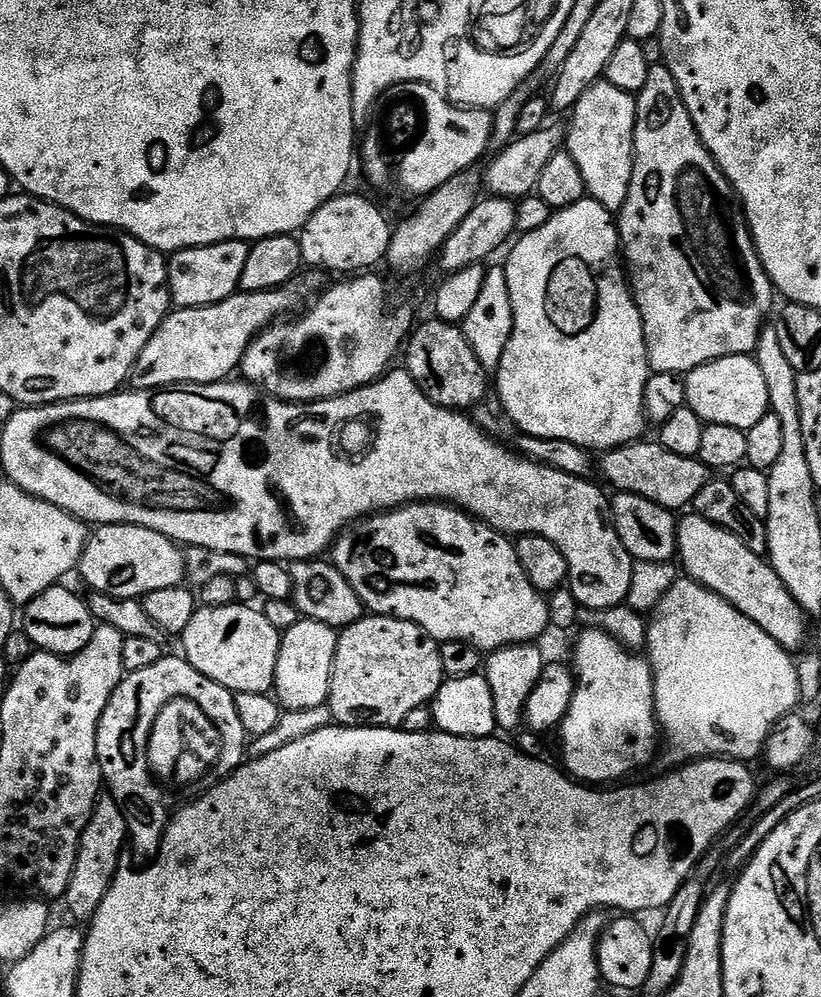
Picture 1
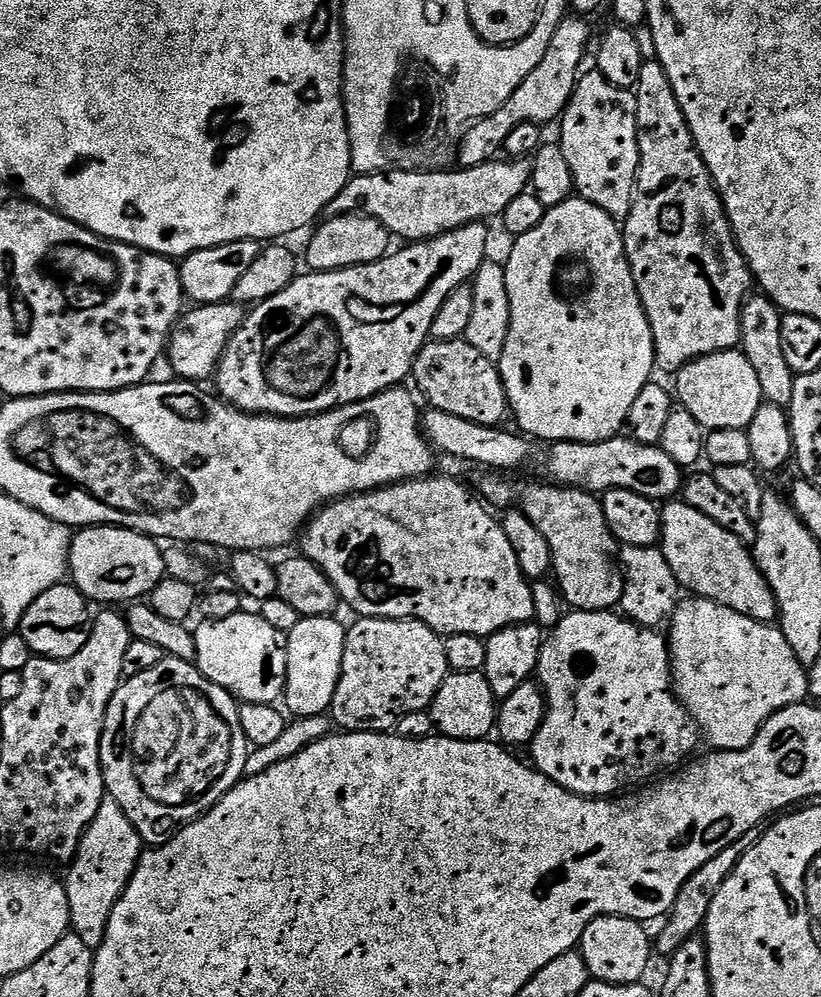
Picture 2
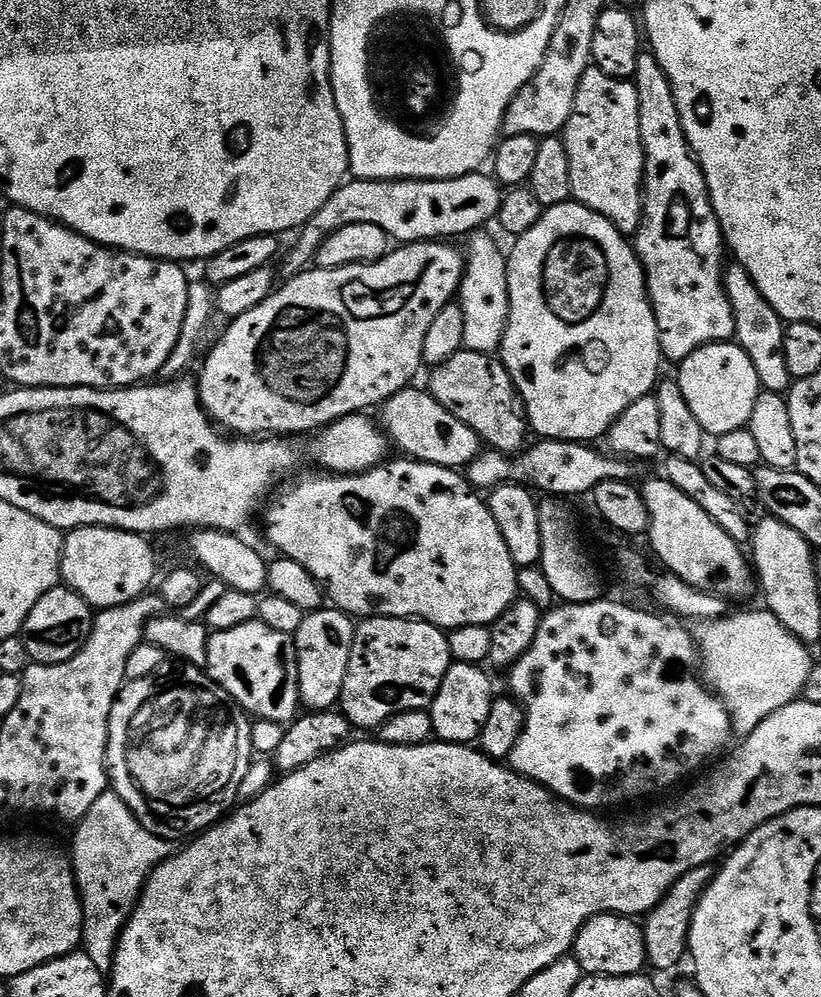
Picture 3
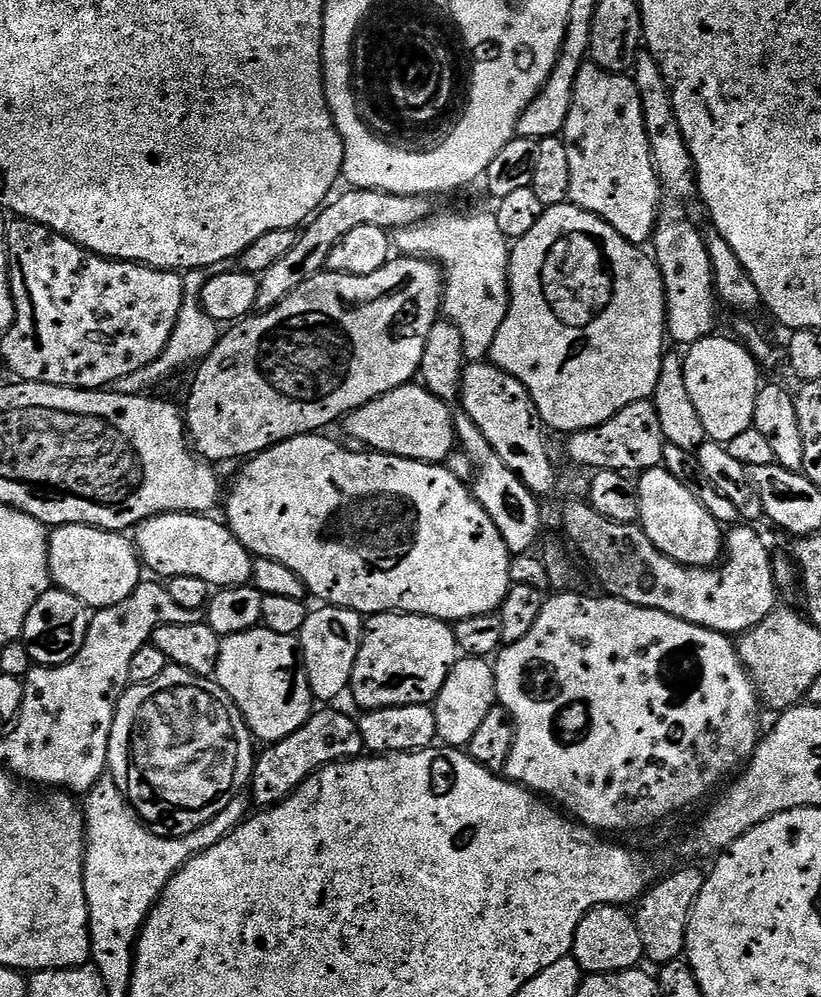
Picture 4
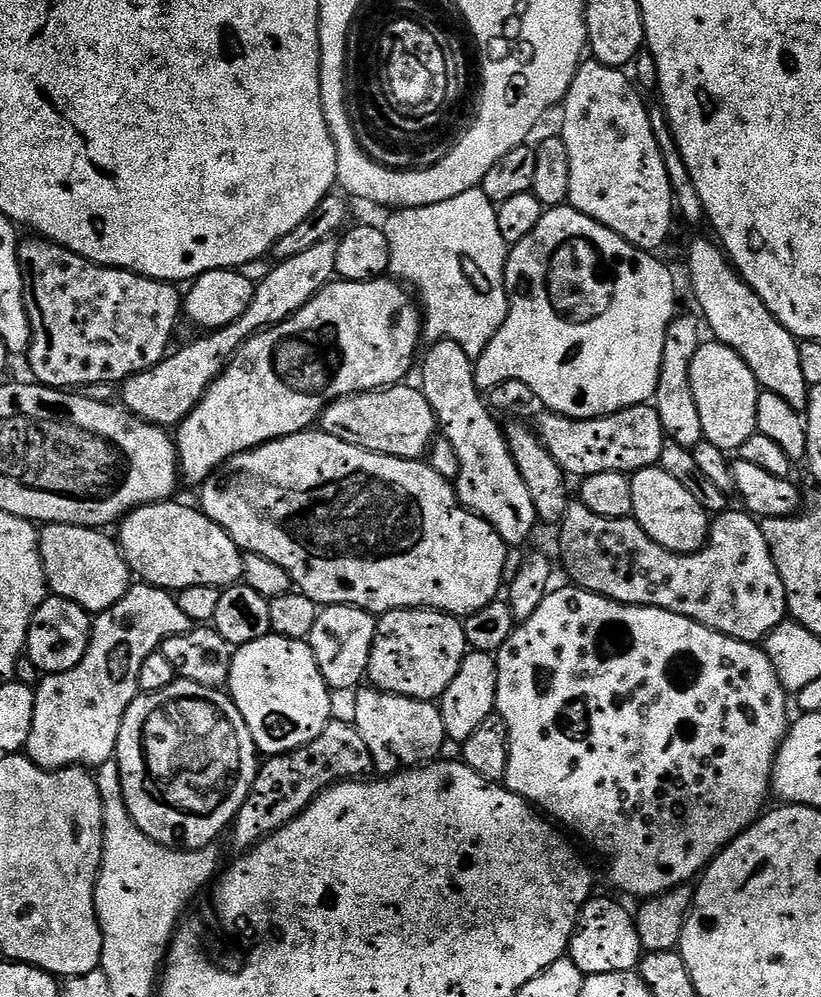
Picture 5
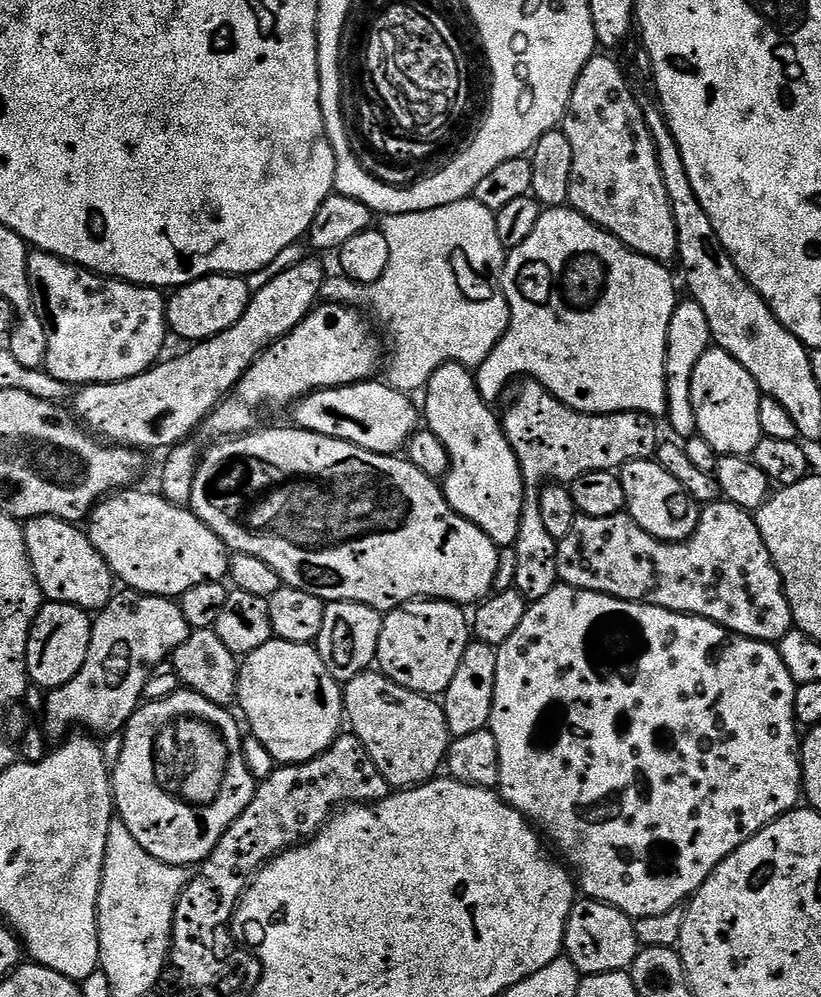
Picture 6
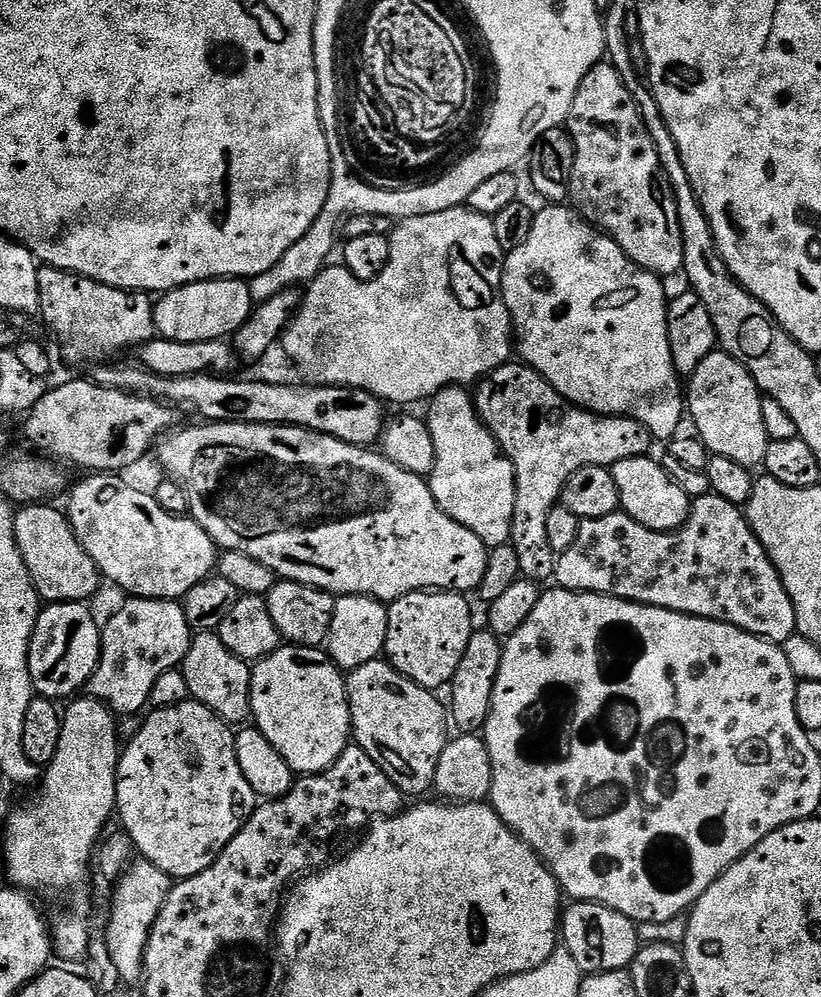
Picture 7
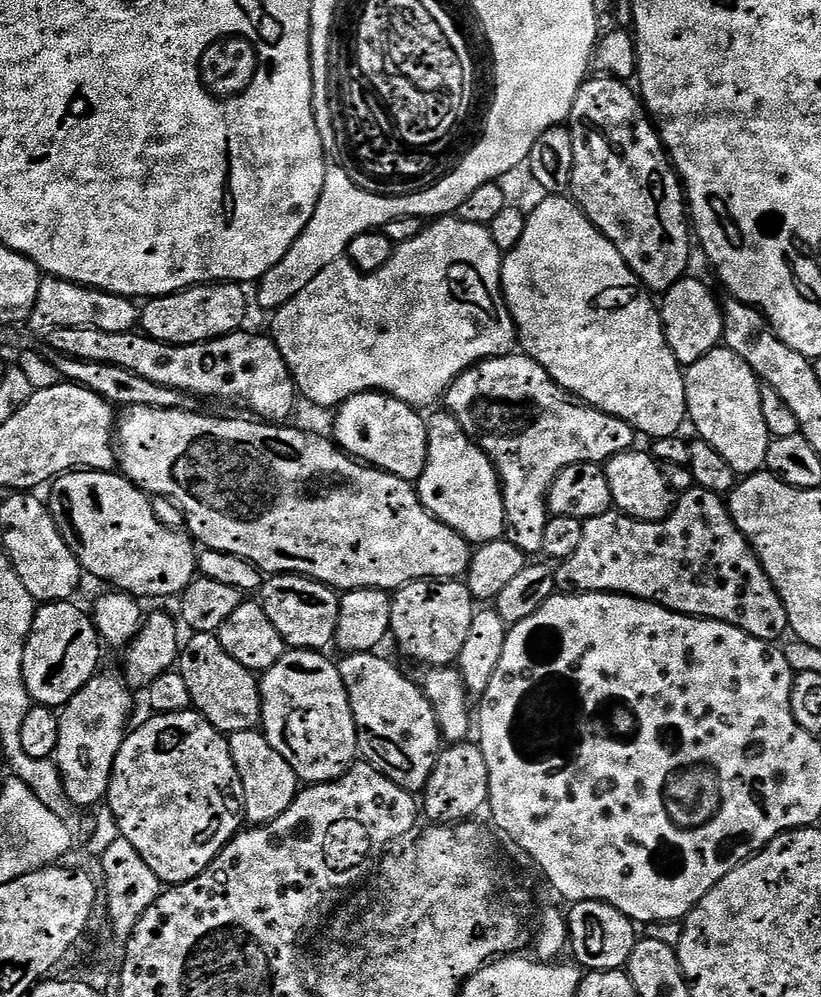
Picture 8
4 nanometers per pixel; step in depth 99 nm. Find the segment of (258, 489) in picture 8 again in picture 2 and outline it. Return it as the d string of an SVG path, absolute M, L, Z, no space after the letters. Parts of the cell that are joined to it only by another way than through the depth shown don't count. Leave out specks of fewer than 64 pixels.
M429 474L418 480L404 480L401 484L390 484L374 492L358 492L354 496L344 496L340 500L332 501L331 504L319 509L303 529L303 555L323 568L330 582L336 587L337 597L343 603L345 600L357 612L355 615L360 618L421 620L426 626L430 626L435 632L444 636L474 634L485 638L493 636L498 630L511 624L529 623L534 617L532 584L522 574L518 566L518 558L514 558L514 546L510 546L510 538L506 538L503 523L497 517L495 520L487 512L489 509L479 499L476 501L458 481L451 480L448 476L436 475Z

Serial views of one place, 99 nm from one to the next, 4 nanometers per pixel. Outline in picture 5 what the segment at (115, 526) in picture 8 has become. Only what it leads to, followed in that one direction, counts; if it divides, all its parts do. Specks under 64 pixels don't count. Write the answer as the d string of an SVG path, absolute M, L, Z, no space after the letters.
M176 503L147 504L144 508L135 508L119 521L120 551L133 573L145 584L169 590L190 586L214 586L223 590L230 584L241 583L242 549L203 511Z

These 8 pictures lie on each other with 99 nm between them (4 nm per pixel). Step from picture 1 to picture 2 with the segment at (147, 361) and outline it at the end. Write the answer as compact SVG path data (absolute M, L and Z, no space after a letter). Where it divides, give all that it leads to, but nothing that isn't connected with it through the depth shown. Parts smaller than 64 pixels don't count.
M235 302L202 304L191 310L181 315L176 327L172 330L172 338L168 341L166 349L166 364L168 360L173 377L189 382L211 381L216 375L216 368L224 356L226 346L235 332L240 329L246 312Z

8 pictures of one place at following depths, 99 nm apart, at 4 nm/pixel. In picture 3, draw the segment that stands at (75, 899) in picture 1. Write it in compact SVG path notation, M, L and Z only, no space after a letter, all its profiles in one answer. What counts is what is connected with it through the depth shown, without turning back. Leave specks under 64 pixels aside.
M106 791L90 806L90 810L79 824L75 825L76 837L72 840L72 852L70 859L72 871L76 873L76 887L80 889L80 904L84 908L84 939L82 950L98 966L102 973L111 973L112 963L116 957L116 944L120 941L122 930L126 922L136 909L136 904L144 893L144 884L155 868L161 862L173 855L174 848L167 840L155 836L142 822L132 813L130 806L122 802L117 792Z

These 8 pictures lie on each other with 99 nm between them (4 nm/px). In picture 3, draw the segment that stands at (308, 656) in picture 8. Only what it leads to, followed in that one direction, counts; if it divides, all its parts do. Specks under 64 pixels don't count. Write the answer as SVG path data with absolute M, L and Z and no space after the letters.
M258 618L242 626L234 626L234 630L212 632L206 671L215 684L222 686L222 690L226 690L226 694L230 694L230 698L234 698L234 702L257 721L269 720L272 724L287 726L301 711L296 641L286 634L278 634L278 630L270 630L270 626L266 626Z

